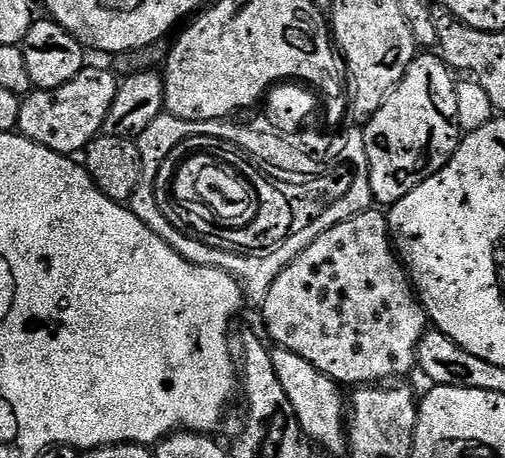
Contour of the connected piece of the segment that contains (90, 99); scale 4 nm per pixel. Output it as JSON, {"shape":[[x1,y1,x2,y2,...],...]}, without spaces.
{"shape":[[83,67,82,72,64,86,31,91,20,106,17,131,40,146,59,152,61,156,73,157,86,149,101,133,104,118,108,118,108,110,120,83,119,77,109,67,90,67]]}

